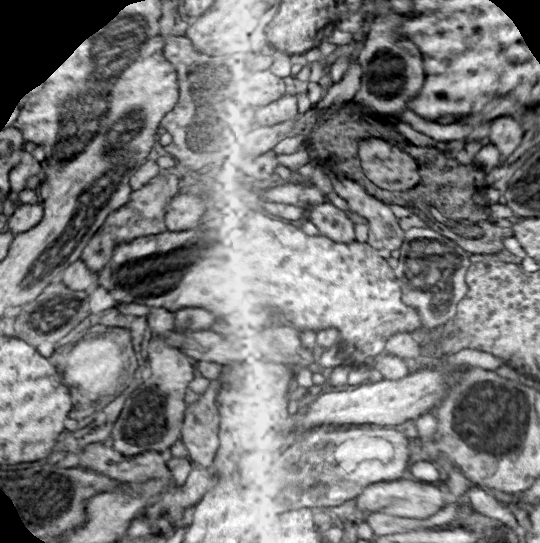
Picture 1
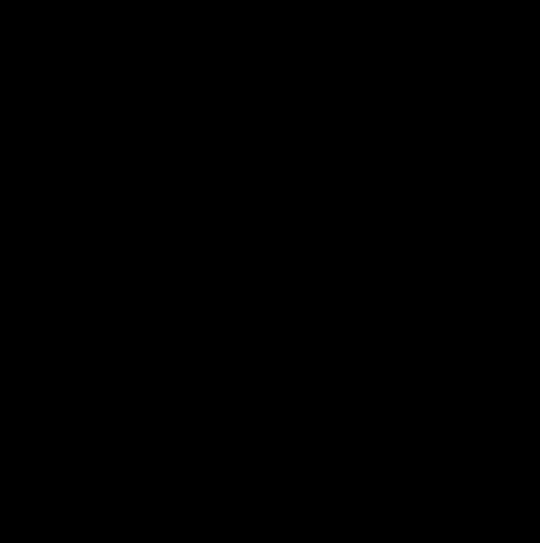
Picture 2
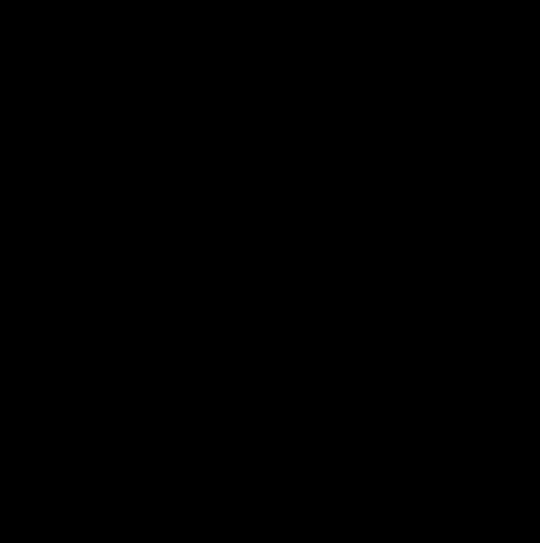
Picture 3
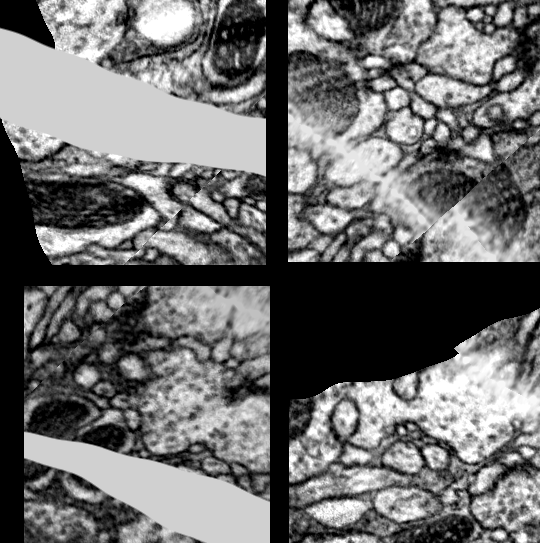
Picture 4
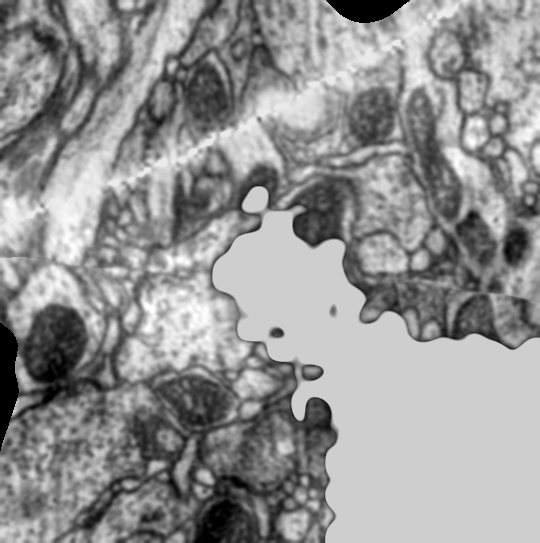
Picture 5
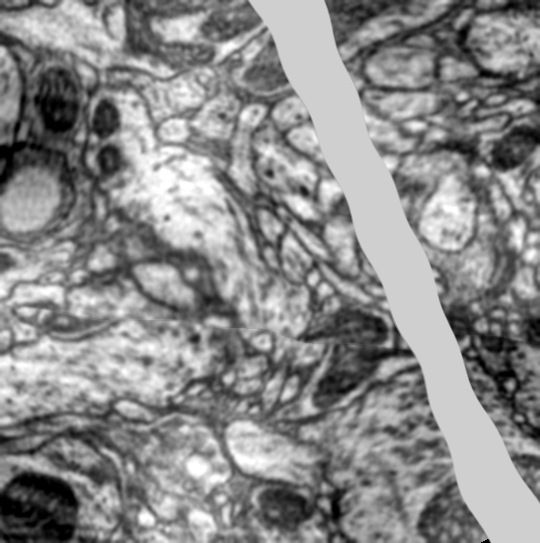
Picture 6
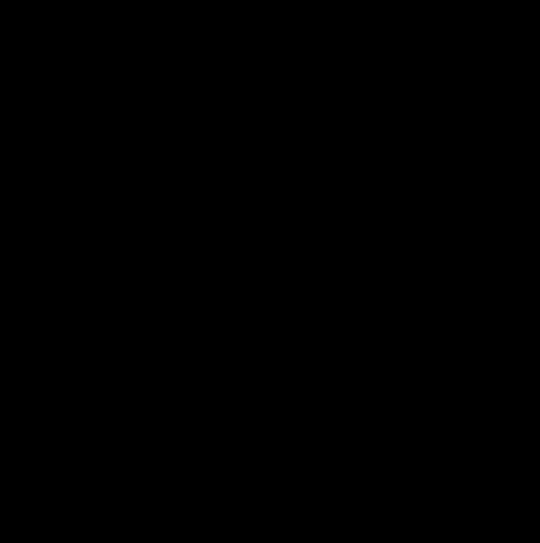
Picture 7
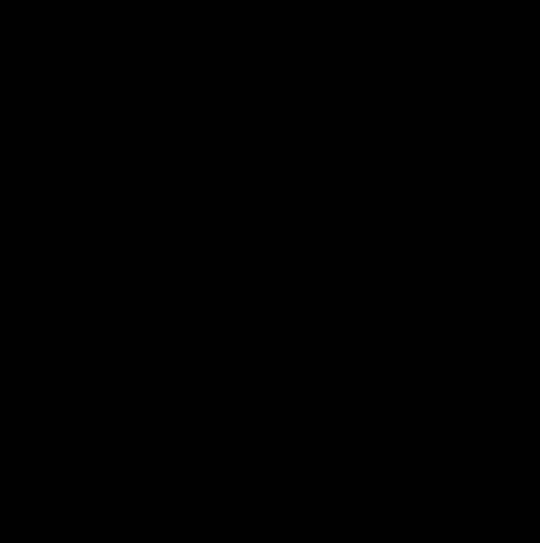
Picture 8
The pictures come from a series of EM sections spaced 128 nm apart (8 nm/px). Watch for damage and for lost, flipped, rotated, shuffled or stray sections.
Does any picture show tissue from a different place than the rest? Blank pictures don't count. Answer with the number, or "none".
none

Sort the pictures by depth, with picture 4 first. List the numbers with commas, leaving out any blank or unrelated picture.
4, 5, 1, 6

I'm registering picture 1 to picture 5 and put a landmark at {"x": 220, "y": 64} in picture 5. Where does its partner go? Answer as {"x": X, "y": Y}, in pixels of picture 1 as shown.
{"x": 123, "y": 426}

